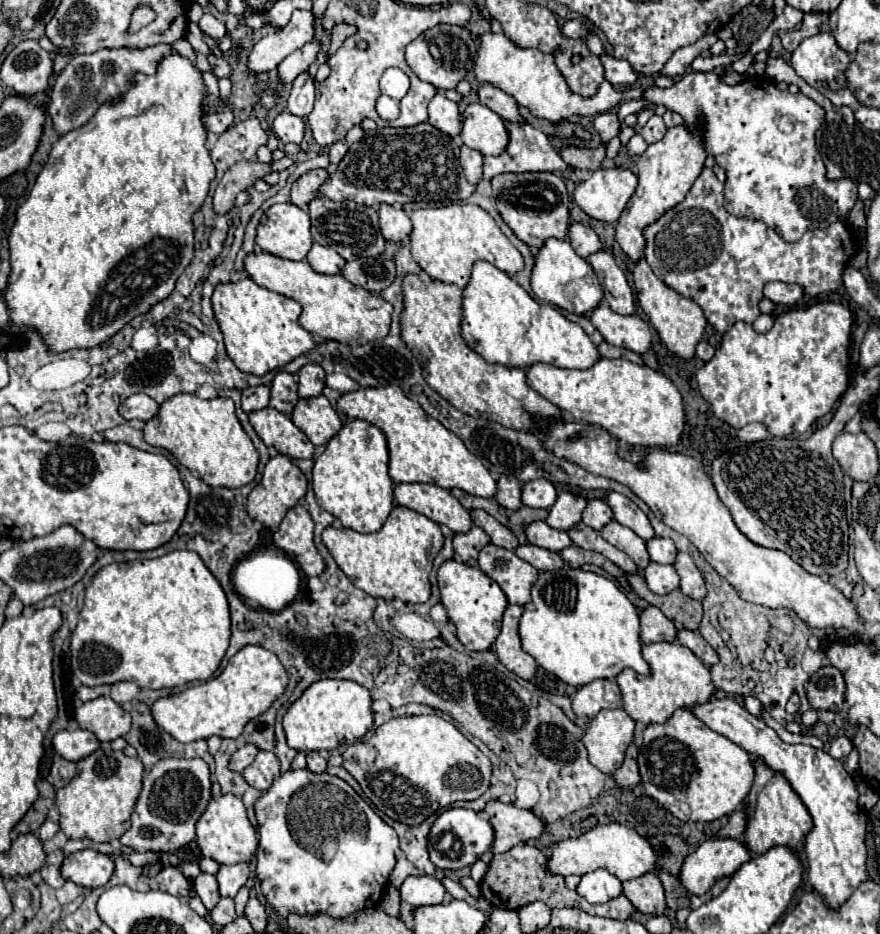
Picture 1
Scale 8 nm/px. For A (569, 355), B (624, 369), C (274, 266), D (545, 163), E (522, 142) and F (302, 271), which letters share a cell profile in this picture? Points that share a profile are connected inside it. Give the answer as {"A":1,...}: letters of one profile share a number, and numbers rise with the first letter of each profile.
{"A":1,"B":2,"C":3,"D":4,"E":4,"F":3}

